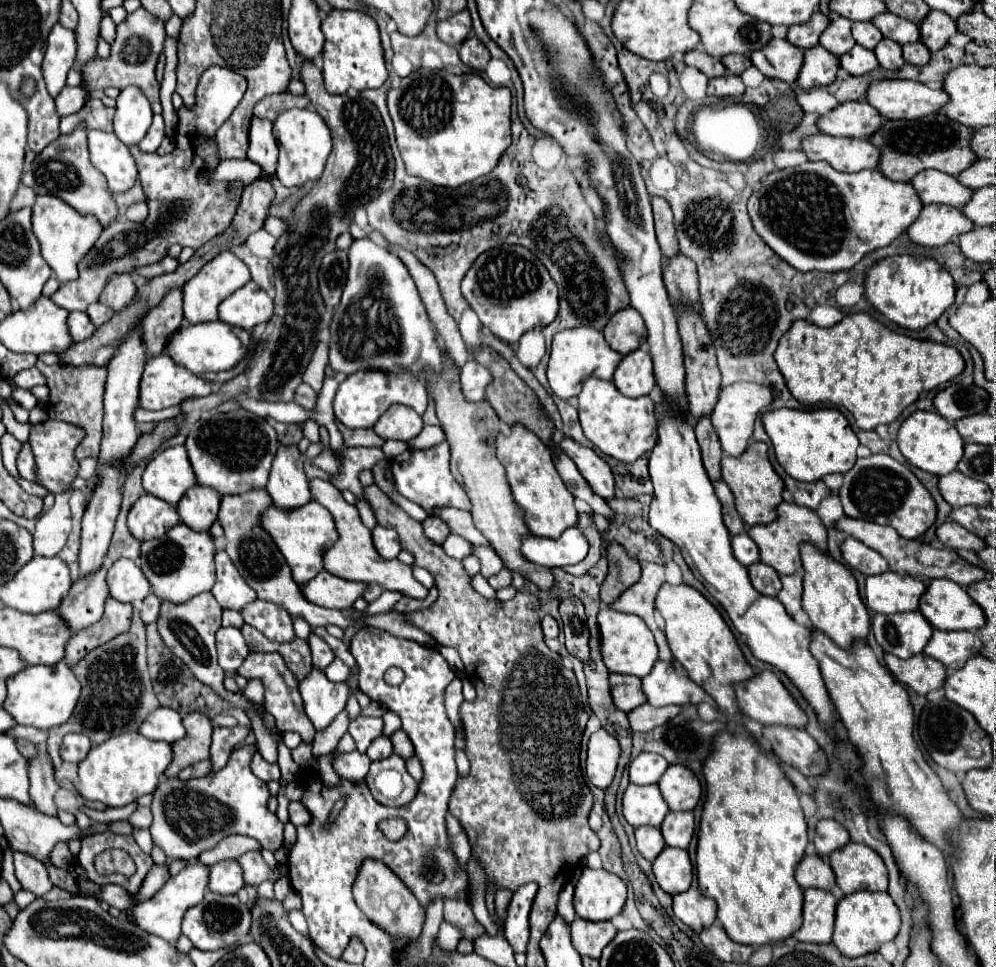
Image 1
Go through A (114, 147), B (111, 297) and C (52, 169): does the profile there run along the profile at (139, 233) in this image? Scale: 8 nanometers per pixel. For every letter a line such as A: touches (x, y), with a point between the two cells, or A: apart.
A: touches (135, 162)
B: touches (109, 281)
C: touches (111, 223)

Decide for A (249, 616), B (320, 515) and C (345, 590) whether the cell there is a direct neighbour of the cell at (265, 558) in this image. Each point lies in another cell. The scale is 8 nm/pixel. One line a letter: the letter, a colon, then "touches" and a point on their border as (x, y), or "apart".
A: touches (278, 603)
B: touches (277, 547)
C: touches (318, 604)

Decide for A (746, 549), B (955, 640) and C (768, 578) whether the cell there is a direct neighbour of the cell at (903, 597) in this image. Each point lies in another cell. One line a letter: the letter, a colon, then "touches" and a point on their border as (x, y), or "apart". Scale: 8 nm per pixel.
A: apart
B: apart
C: apart

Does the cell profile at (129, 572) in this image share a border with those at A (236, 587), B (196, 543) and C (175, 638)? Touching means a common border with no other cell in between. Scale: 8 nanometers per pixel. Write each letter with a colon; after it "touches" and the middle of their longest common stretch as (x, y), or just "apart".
A: apart
B: touches (145, 576)
C: apart

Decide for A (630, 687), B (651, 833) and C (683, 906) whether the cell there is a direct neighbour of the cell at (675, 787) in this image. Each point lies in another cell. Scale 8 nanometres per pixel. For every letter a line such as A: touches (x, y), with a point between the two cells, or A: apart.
A: apart
B: apart
C: apart

